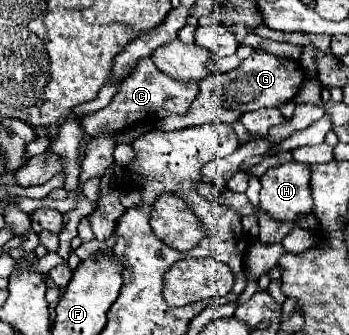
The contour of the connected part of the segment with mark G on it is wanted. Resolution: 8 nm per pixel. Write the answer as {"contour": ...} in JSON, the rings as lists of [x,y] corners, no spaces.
{"contour":[[[257,47],[257,53],[247,57],[237,69],[203,79],[199,83],[199,95],[193,101],[191,109],[185,115],[165,117],[159,123],[159,129],[161,131],[179,131],[179,129],[187,129],[187,127],[195,127],[195,125],[203,125],[203,123],[211,123],[211,121],[223,121],[223,123],[233,125],[239,119],[223,119],[223,109],[247,113],[247,111],[255,111],[255,109],[263,109],[263,107],[279,107],[295,97],[303,79],[305,79],[305,73],[295,61],[273,57]]]}

